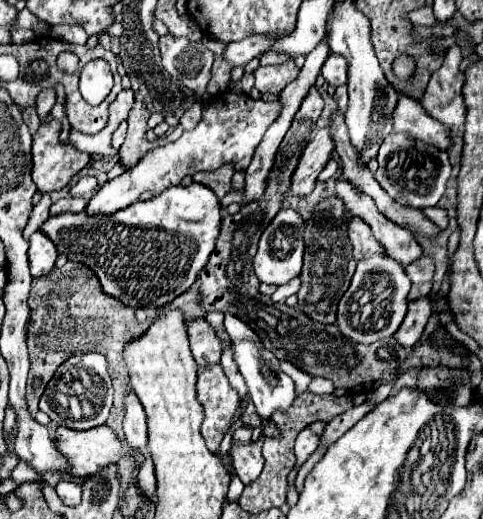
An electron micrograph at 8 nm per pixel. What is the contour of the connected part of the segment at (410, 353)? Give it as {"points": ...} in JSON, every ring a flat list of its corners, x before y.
{"points":[[315,86,309,88,307,96,303,98,289,132,285,134,275,166,271,168,267,190,261,198,261,202,251,202,251,206,243,206,239,214,235,216,223,216,221,220,221,234,217,240,217,246,207,262,207,266,201,270,201,302,203,310,221,310,231,312,237,318,241,318,263,342,265,348,269,348,279,360,287,360,299,370,311,374,329,378,335,388,345,388,349,394,369,394,377,390,381,384,389,382,397,372,405,372,411,366,459,366,459,354,447,354,447,350,435,350,431,346,431,338,423,344,403,348,393,338,379,340,375,344,357,344,351,342,351,338,345,338,335,324,321,324,311,318,307,318,303,312,289,308,287,304,273,304,269,296,259,294,257,286,259,280,253,272,253,256,257,252,257,242,267,228,267,224,275,218,279,212,281,202,287,196,287,190,291,186,291,174,297,166,297,158,303,152,303,144,307,142,311,130,315,128,315,122,323,110,323,98,315,90]]}

